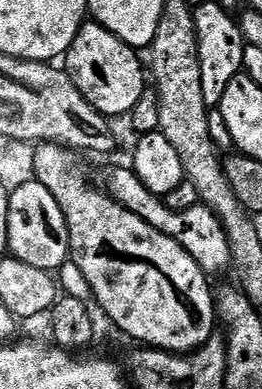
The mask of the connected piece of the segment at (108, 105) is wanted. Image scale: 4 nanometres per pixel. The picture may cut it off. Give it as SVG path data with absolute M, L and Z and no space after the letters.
M93 21L83 22L76 37L64 56L64 67L73 81L76 89L86 100L96 108L101 115L113 117L130 111L142 99L142 94L148 91L148 75L144 63L138 60L139 52L128 44L122 43L107 27L102 27Z

